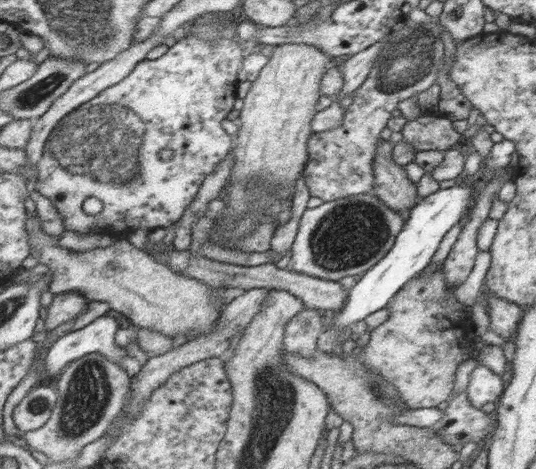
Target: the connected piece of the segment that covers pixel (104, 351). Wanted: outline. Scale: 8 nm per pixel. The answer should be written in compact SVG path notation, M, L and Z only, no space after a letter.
M111 311L94 319L88 325L82 327L82 329L77 329L76 331L72 331L72 333L68 331L67 334L60 337L60 339L44 353L43 369L46 371L45 381L47 382L58 377L69 363L89 353L100 353L100 355L104 355L104 357L107 357L114 364L120 365L127 354L124 348L121 348L115 343L115 335L119 327L118 321L114 318L114 314Z

